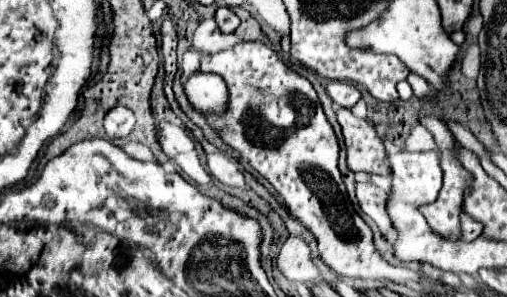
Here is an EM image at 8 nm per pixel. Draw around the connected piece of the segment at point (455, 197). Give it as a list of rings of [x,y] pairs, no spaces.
[[[422,117],[422,125],[434,135],[436,139],[436,145],[440,149],[440,161],[442,161],[442,167],[444,167],[444,185],[438,193],[438,199],[434,203],[428,203],[428,205],[422,205],[420,207],[420,213],[426,217],[430,229],[442,237],[452,237],[452,239],[458,239],[460,237],[460,207],[462,207],[462,201],[464,201],[464,191],[466,187],[472,185],[472,173],[466,171],[462,167],[462,163],[458,161],[458,155],[456,155],[456,147],[458,147],[458,141],[454,139],[454,135],[450,133],[450,129],[434,119],[434,117]]]

